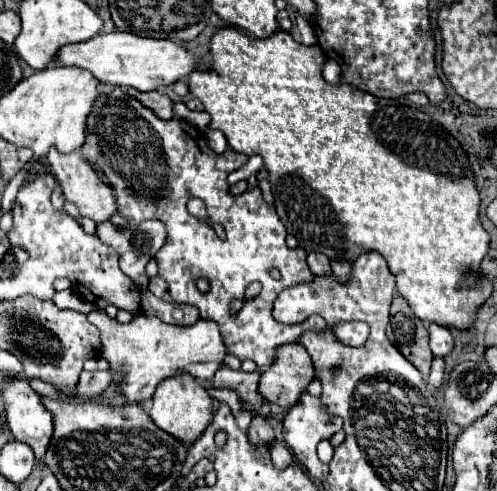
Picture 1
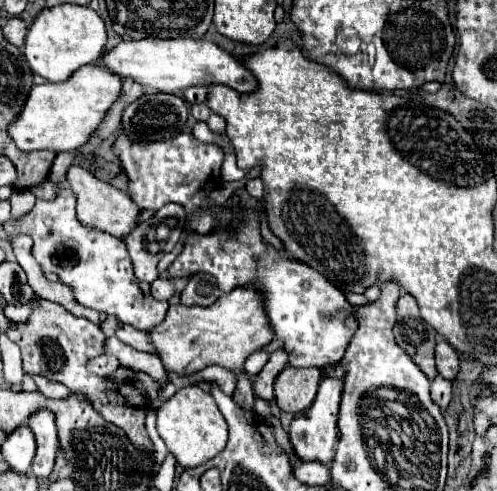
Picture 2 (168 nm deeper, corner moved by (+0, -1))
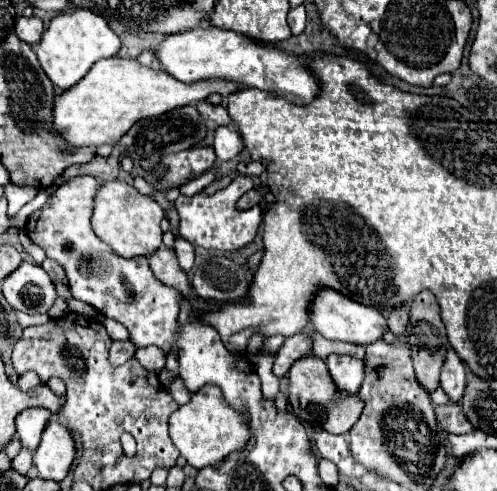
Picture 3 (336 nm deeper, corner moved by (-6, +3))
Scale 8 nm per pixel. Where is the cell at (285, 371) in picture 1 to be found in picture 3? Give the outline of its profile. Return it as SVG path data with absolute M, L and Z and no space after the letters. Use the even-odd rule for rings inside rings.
M306 356L292 364L292 368L288 372L288 402L294 410L294 414L312 426L324 428L326 432L344 434L360 418L362 404L360 404L360 400L356 400L356 396L354 396L354 400L344 400L344 404L332 404L334 394L336 394L336 388L332 384L332 378L330 378L330 372L328 372L324 360Z

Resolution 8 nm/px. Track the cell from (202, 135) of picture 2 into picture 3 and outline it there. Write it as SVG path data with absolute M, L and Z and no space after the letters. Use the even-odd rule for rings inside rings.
M218 126L218 130L214 132L214 152L222 162L234 160L242 152L242 148L242 138L236 130L232 130L232 126Z

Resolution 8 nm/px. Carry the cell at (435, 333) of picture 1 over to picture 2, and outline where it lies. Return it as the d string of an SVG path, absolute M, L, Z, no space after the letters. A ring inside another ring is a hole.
M440 340L436 346L436 368L438 368L438 374L446 380L454 380L458 376L460 360L456 350L446 340Z

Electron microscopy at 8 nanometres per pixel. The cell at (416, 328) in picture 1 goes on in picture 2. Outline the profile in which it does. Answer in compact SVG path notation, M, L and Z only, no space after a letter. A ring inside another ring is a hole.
M400 296L396 310L398 322L394 326L394 336L398 346L412 358L412 362L426 374L428 380L434 380L438 376L434 366L436 330L422 320L414 296Z

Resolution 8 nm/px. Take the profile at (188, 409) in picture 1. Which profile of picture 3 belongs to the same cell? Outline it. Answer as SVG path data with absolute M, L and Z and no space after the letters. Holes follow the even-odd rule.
M204 386L192 394L188 404L172 412L170 438L174 446L180 450L180 454L188 460L188 464L200 470L204 466L218 466L220 460L224 460L224 456L244 448L244 444L250 438L250 432L244 418L232 408L228 408L224 396L220 396L220 388Z

